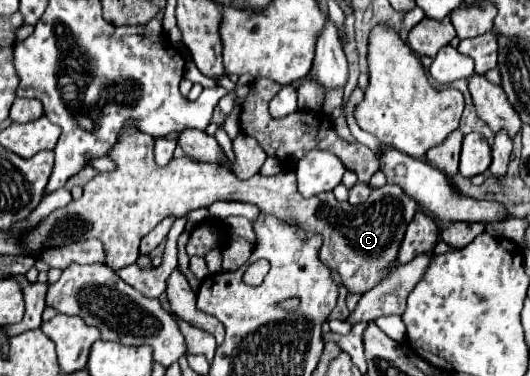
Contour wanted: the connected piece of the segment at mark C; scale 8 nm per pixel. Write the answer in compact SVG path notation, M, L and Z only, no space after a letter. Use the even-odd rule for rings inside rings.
M127 119L115 147L107 153L117 167L97 173L85 185L81 199L73 199L69 205L45 217L39 231L35 231L35 239L31 239L31 247L35 247L39 239L71 243L71 239L95 237L105 245L109 267L119 271L135 263L139 257L139 241L165 217L185 217L189 211L209 207L215 201L243 201L255 203L265 215L291 221L299 231L323 235L319 259L341 277L341 283L351 293L365 295L393 271L391 267L397 261L407 225L417 213L417 203L407 199L395 185L373 189L369 199L359 205L337 201L331 191L305 199L297 191L295 171L285 169L273 177L255 175L241 181L215 163L201 163L189 157L173 159L167 167L159 167L153 158L154 144L151 135L145 135L137 129L135 121Z

